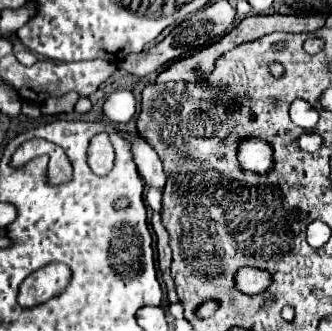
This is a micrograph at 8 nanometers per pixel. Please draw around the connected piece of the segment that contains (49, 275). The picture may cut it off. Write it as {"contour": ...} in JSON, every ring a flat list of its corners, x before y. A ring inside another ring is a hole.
{"contour":[[49,263,31,273,20,285,19,305,33,307,61,295,71,281,71,269,63,263]]}

